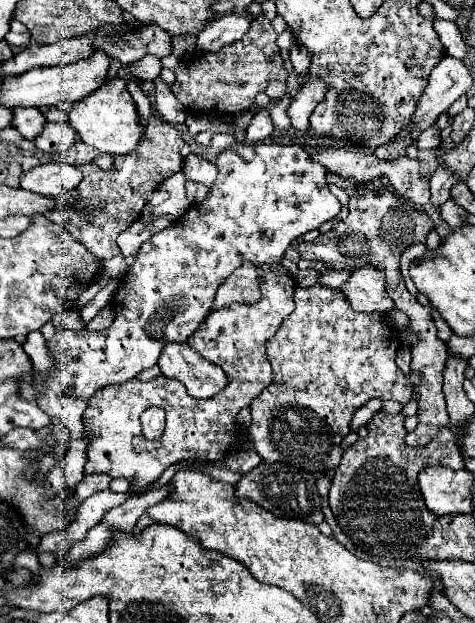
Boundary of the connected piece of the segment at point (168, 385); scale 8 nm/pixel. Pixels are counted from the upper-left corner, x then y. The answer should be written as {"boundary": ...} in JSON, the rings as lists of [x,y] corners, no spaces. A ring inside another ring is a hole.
{"boundary":[[[263,269],[259,277],[261,299],[251,305],[229,305],[215,309],[207,315],[203,325],[187,339],[189,347],[195,347],[205,359],[217,363],[229,383],[211,399],[193,399],[187,395],[184,385],[160,375],[147,383],[135,379],[123,385],[107,385],[99,389],[89,401],[83,413],[83,425],[89,437],[85,473],[107,473],[111,477],[125,477],[133,485],[133,491],[145,489],[157,481],[161,473],[179,461],[201,459],[221,461],[229,449],[243,435],[243,427],[237,421],[237,413],[249,407],[251,401],[271,383],[271,363],[267,361],[267,341],[279,329],[279,323],[295,309],[293,291],[295,281],[291,275],[279,275],[271,269]],[[149,407],[161,407],[167,413],[167,427],[159,441],[147,441],[141,431],[139,417]]]}

